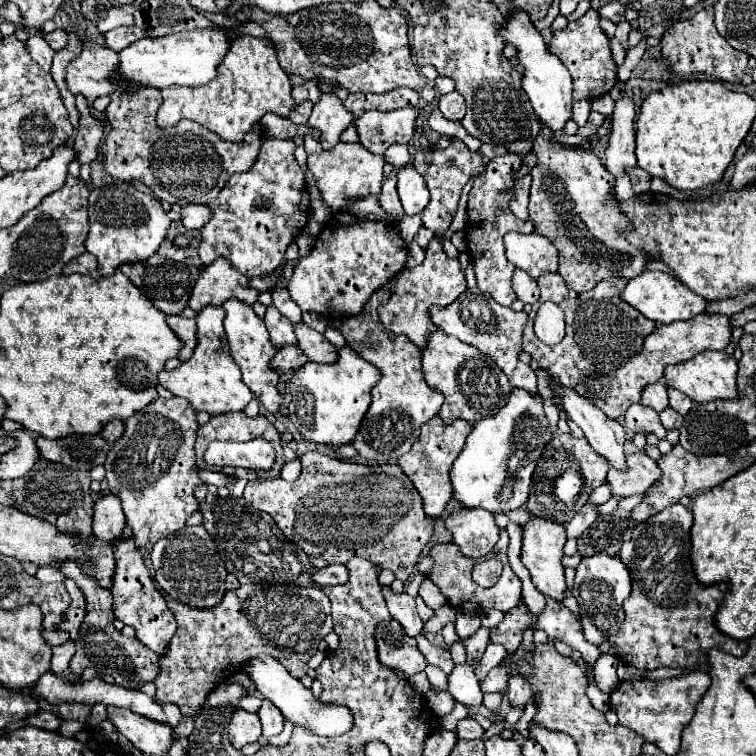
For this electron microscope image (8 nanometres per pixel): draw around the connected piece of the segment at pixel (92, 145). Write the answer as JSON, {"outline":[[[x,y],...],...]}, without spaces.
{"outline":[[[77,96],[77,108],[81,112],[81,126],[75,138],[75,154],[79,164],[91,164],[99,154],[99,142],[103,136],[103,126],[91,116],[85,96]]]}

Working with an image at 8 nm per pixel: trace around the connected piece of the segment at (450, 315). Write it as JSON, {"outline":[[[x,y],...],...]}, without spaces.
{"outline":[[[469,288],[469,296],[455,300],[447,308],[431,308],[431,318],[433,322],[449,336],[455,336],[457,340],[471,344],[479,348],[483,354],[487,354],[509,378],[511,386],[527,390],[529,394],[539,394],[537,390],[537,376],[529,368],[529,364],[523,364],[519,360],[521,352],[521,334],[527,324],[527,314],[525,312],[515,312],[511,308],[499,306],[489,298],[489,294],[481,292],[479,288]]]}

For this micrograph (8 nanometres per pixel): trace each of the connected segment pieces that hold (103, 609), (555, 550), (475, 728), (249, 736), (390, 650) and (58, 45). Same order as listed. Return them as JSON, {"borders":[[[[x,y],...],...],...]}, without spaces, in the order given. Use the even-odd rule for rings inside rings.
{"borders":[[[[63,562],[59,570],[77,582],[77,586],[83,590],[85,600],[87,600],[87,616],[81,624],[79,630],[79,640],[75,642],[75,654],[71,658],[71,672],[75,676],[81,676],[85,668],[95,668],[99,674],[109,674],[115,678],[117,686],[129,688],[129,690],[139,690],[143,684],[153,682],[157,678],[159,668],[159,658],[153,654],[147,646],[137,642],[135,638],[123,636],[115,626],[113,626],[113,598],[107,590],[99,588],[97,582],[83,574],[75,562]]],[[[533,518],[531,522],[527,522],[523,526],[523,550],[521,550],[521,562],[525,564],[525,568],[531,574],[531,580],[535,584],[535,588],[547,596],[553,598],[557,602],[563,602],[565,598],[565,576],[563,576],[563,546],[565,546],[565,526],[551,522],[551,520],[543,520],[543,518]]],[[[467,716],[463,720],[457,722],[457,738],[465,738],[465,740],[475,740],[483,736],[483,728],[473,720],[473,716]]],[[[237,710],[237,714],[233,714],[229,724],[229,740],[233,742],[233,746],[241,750],[245,744],[257,742],[259,736],[261,736],[261,722],[257,714],[251,714],[247,710]]],[[[397,620],[379,622],[375,630],[379,662],[389,668],[399,668],[405,676],[423,672],[427,662],[417,648],[417,640],[409,638]]],[[[53,30],[53,32],[49,32],[49,34],[45,34],[43,36],[45,40],[47,40],[47,44],[53,48],[53,50],[61,50],[61,48],[65,48],[65,44],[67,44],[67,34],[65,34],[65,30]]]]}

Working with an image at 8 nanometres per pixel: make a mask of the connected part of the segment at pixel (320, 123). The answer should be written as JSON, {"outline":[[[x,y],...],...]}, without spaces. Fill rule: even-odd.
{"outline":[[[321,94],[321,100],[313,106],[313,114],[309,118],[309,126],[321,130],[321,146],[325,150],[339,144],[341,132],[353,122],[353,114],[343,106],[343,102],[331,94]]]}

